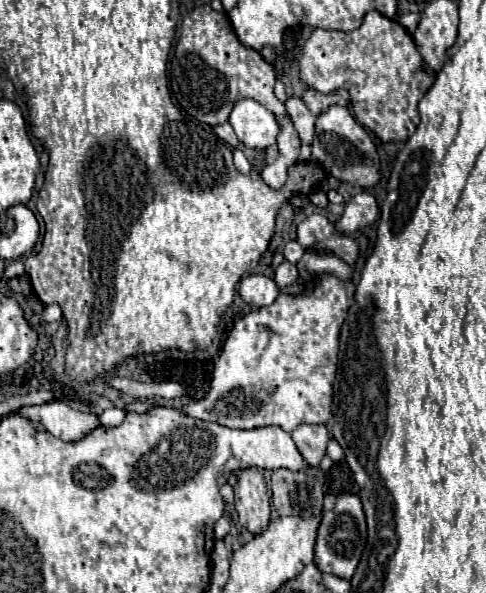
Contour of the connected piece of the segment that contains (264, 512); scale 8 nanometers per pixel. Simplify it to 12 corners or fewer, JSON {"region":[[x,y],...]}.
{"region":[[259,469],[235,485],[239,523],[251,535],[267,529],[271,505]]}

